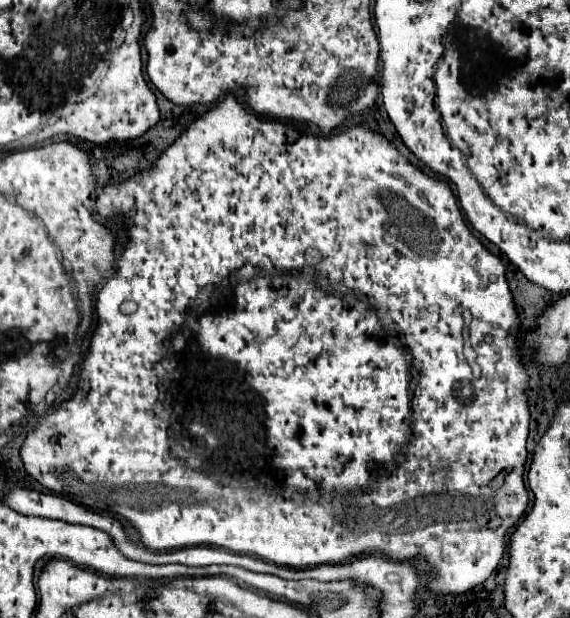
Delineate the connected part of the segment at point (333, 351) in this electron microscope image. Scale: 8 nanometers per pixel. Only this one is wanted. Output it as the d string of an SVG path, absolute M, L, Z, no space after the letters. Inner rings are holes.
M229 95L229 97L225 97L225 99L223 99L223 101L221 101L221 103L219 103L219 105L217 105L217 107L213 107L213 109L209 109L209 111L207 111L207 113L203 113L203 115L201 115L201 117L199 117L199 119L195 119L195 121L193 121L193 123L191 123L191 125L189 125L189 127L187 127L187 129L185 129L185 131L183 131L183 133L181 133L181 135L179 135L179 137L177 137L177 139L175 139L175 143L173 143L173 145L169 145L169 147L167 147L167 149L165 149L165 151L163 151L163 153L161 153L161 157L159 157L159 159L157 159L157 161L155 161L155 163L153 163L153 167L151 167L151 169L147 169L147 171L139 171L139 173L137 173L137 175L133 175L133 177L129 177L129 179L127 179L127 181L123 181L123 183L111 183L111 185L107 185L107 187L103 187L103 191L101 191L101 193L99 193L99 195L97 195L97 197L95 197L95 203L93 203L93 209L95 209L95 211L97 211L97 213L99 213L99 215L103 215L103 217L105 217L105 219L111 219L111 213L121 213L121 217L123 217L123 219L131 219L131 247L125 247L125 249L123 249L123 253L121 253L121 257L119 257L119 261L117 261L117 269L115 269L115 273L113 273L113 277L109 277L109 279L107 279L107 283L105 283L105 285L103 285L103 289L101 289L101 291L99 291L99 295L97 295L97 301L95 301L95 311L97 311L97 323L99 323L99 325L97 325L97 329L95 329L95 333L93 333L93 337L91 337L91 347L89 347L89 351L87 351L87 355L85 355L85 359L83 359L83 363L81 363L81 367L79 367L79 381L77 381L77 391L75 391L75 393L73 393L73 395L71 395L71 397L69 397L69 399L67 399L67 401L63 401L63 403L61 403L61 405L59 405L59 407L57 407L57 409L55 409L55 413L49 413L49 415L43 415L43 417L41 417L41 421L39 421L39 423L37 423L37 425L35 425L35 427L33 427L33 429L31 429L31 431L29 431L29 433L27 433L27 437L25 437L25 441L23 441L23 447L21 447L21 451L19 451L19 453L21 453L21 459L23 459L23 465L25 465L25 469L27 469L27 473L29 473L29 475L31 475L31 477L33 477L33 479L35 479L35 481L39 481L39 483L41 483L41 485L43 485L43 487L45 487L45 489L49 489L49 491L53 491L53 493L57 493L57 495L63 495L63 497L69 497L69 501L75 501L75 503L79 503L79 505L85 505L85 507L89 507L89 509L95 509L95 511L107 511L107 513L113 513L113 515L119 515L119 517L125 517L125 519L127 519L127 521L129 521L129 523L131 523L131 525L133 525L133 527L135 527L135 531L137 531L137 533L139 533L139 537L141 537L141 543L143 543L143 545L145 545L145 547L147 547L147 549L151 549L151 551L171 551L171 549L179 549L179 548L184 548L184 547L190 547L190 546L193 546L193 547L195 547L195 545L215 545L215 547L223 547L223 549L229 549L229 551L235 551L235 553L249 553L249 555L257 555L257 557L261 557L261 559L265 559L265 561L271 561L271 563L277 563L277 565L287 565L287 567L297 567L297 569L301 569L301 567L317 567L317 565L323 565L323 563L345 563L345 561L347 561L347 559L351 559L351 557L357 557L357 555L363 555L363 553L375 553L375 551L379 551L379 553L385 553L385 555L387 555L387 557L389 557L389 559L393 559L393 561L409 561L409 559L417 559L417 557L423 557L423 559L425 559L425 561L427 561L427 565L429 565L429 567L431 567L431 571L433 571L433 577L431 577L431 579L429 579L429 583L427 583L427 589L429 589L429 591L431 591L431 593L435 593L435 595L461 595L461 593L465 593L465 591L469 591L469 589L473 589L473 587L477 587L477 585L481 585L481 583L483 583L483 581L485 581L485 579L487 579L487 577L489 577L489 575L491 575L491 573L493 573L493 569L495 569L495 567L497 567L497 563L499 563L499 561L501 561L501 557L503 557L503 551L505 551L505 533L507 533L507 531L509 531L509 529L511 529L511 527L513 527L513 525L515 525L515 523L517 523L517 521L519 521L519 519L521 519L521 517L523 517L523 513L525 513L525 512L526 512L526 509L527 509L527 506L528 506L528 503L529 503L529 493L528 493L528 491L527 491L527 489L526 489L526 487L525 487L525 483L523 483L523 471L525 471L525 463L526 463L526 460L527 460L527 448L526 448L526 446L527 446L527 438L528 438L528 435L529 435L529 423L530 423L530 419L531 419L531 413L530 413L530 411L529 411L529 397L527 397L527 385L529 385L529 373L527 373L527 369L525 369L525 365L523 365L523 359L521 359L521 345L519 345L519 317L517 317L517 309L515 309L515 301L513 301L513 295L511 295L511 289L509 289L509 283L507 283L507 277L505 277L505 271L507 271L507 267L505 267L505 265L503 265L503 261L501 261L501 257L497 257L497 255L493 255L493 253L491 253L491 251L487 251L487 249L485 249L485 247L483 247L483 243L481 243L481 241L479 241L479 239L477 239L477 237L473 237L473 233L471 233L471 229L469 229L469 227L467 227L467 223L466 223L466 221L465 221L465 220L466 220L466 219L465 219L465 217L464 217L464 215L463 215L463 213L462 213L462 211L461 211L461 209L460 209L460 207L459 207L459 206L458 206L458 205L457 205L457 204L458 204L458 203L457 203L457 200L456 200L456 198L455 198L455 195L453 195L453 191L451 191L451 187L449 187L449 183L447 183L447 181L439 181L439 179L435 179L435 177L431 177L431 175L427 175L427 173L423 173L423 171L421 171L421 169L419 169L419 167L415 167L415 165L413 165L413 163L409 163L409 161L407 161L407 159L405 159L405 157L403 157L403 155L401 155L401 153L399 153L399 151L397 151L397 149L395 149L395 147L393 147L393 145L391 145L391 143L389 143L389 141L387 141L387 137L383 137L383 135L381 135L381 133L375 133L375 131L371 131L371 129L369 129L369 127L365 127L365 125L351 125L351 127L345 127L345 129L343 129L343 131L341 131L341 133L337 133L337 135L331 135L331 137L317 137L317 135L311 135L311 133L303 133L303 131L295 131L295 129L293 129L293 127L295 127L295 125L293 125L293 123L285 123L285 121L275 121L275 119L267 119L267 117L259 117L259 115L255 115L255 113L253 113L253 111L251 111L251 109L247 109L247 107L245 107L245 105L243 105L243 103L241 103L241 101L237 101L237 97L235 97L235 95ZM245 261L253 261L253 265L265 265L265 269L301 269L301 271L303 271L303 273L319 273L319 275L321 275L321 277L325 277L325 279L329 279L329 285L331 285L331 287L335 287L335 289L341 289L341 285L343 285L343 287L345 287L345 289L347 289L347 291L355 291L355 293L341 293L341 291L333 291L333 289L326 289L326 288L325 288L325 287L323 287L323 285L318 285L318 284L319 284L319 283L318 283L318 282L317 282L317 281L315 281L315 280L313 280L313 279L311 279L311 278L309 278L309 277L305 277L305 275L304 275L304 274L303 274L303 273L298 273L298 274L296 274L296 275L293 275L293 274L291 274L291 275L289 275L289 273L287 273L287 272L285 272L285 271L284 271L284 272L275 272L275 271L265 271L265 269L259 269L259 267L253 267L253 269L251 269L251 267L249 267L249 269L241 269L241 271L237 271L237 277L247 277L247 279L237 279L237 277L233 277L233 279L231 279L231 281L229 281L229 283L231 283L231 287L215 287L215 293L201 293L201 297L199 297L199 303L197 303L197 305L195 305L195 307L191 307L191 301L193 301L193 299L195 299L195 297L197 297L197 293L199 293L199 289L201 289L201 285L209 285L209 281L213 281L213 277L225 277L225 273L233 273L233 269L239 269L239 267L241 267L241 265L245 265ZM129 307L137 307L137 309L135 309L135 311L133 311L133 313L131 313L131 315L129 315ZM179 325L183 325L183 327L181 327L181 331L179 331L179 333L181 333L181 335L183 335L183 339L185 339L185 347L183 347L183 349L181 349L181 351L179 351L179 353L173 353L173 359L175 359L175 361L177 361L177 363L175 363L175 371L173 371L173 373L171 373L171 375L169 375L169 377L167 377L167 385L165 385L165 384L164 384L164 382L163 382L163 378L162 378L162 377L163 377L163 376L162 376L162 375L160 375L160 376L158 376L158 375L157 375L157 373L155 373L155 363L157 363L157 361L161 361L161 341L163 341L163 339L169 339L169 337L171 337L171 335L173 335L173 333L175 333L175 331L177 331L177 329L179 329ZM391 333L399 333L399 335L401 335L401 337L403 337L403 341L405 341L405 345L407 345L407 347L411 347L411 355L413 355L413 373L415 373L415 377L413 377L413 383L411 383L411 389L413 389L413 441L411 441L411 443L409 443L409 440L410 440L410 437L411 437L411 424L412 424L412 405L411 405L411 396L412 396L412 393L411 393L411 390L410 390L410 385L409 385L409 384L410 384L410 382L411 382L411 379L412 379L412 376L411 376L411 373L410 373L410 369L411 369L411 359L410 359L410 357L409 357L409 353L407 353L407 349L405 349L405 353L403 353L403 345L401 345L401 341L397 341L397 337L393 337L393 335L391 335ZM170 437L172 437L172 438L173 438L173 439L175 439L175 443L177 443L177 445L179 445L179 447L181 447L181 451L183 451L183 453L181 453L181 457L183 457L183 459L185 459L185 463L187 463L187 465L189 465L189 467L187 467L187 465L185 465L185 463L183 463L183 461L181 461L181 459L180 459L180 458L177 458L177 457L173 457L173 456L171 456L171 455L170 455L170 456L168 456L168 453L167 453L167 452L168 452L168 451L170 451L170 448L169 448L169 447L170 447ZM387 463L397 463L397 467L395 467L395 471L393 471L393 473L391 473L391 477L387 477L387 479L383 479L383 481L379 481L379 483L377 483L377 485L369 485L369 483L371 483L371 479L373 479L373 477L377 477L377 475L379 475L379 467L383 467L383 465L387 465ZM259 477L275 477L275 478L271 478L271 479L272 479L272 480L273 480L273 482L274 482L274 483L273 483L273 482L272 482L272 484L268 484L268 483L266 483L266 484L264 484L264 486L263 486L263 484L262 484L262 485L261 485L261 484L259 484L259 485L258 485L258 486L256 486L256 487L255 487L255 488L253 488L253 489L248 489L248 487L247 487L247 486L246 486L246 485L245 485L245 484L244 484L244 483L251 483L251 481L249 481L249 479L259 479ZM308 495L315 495L315 496L322 496L322 495L328 495L328 496L329 496L329 495L340 495L340 496L341 496L341 497L329 497L329 503L323 503L323 497L308 497Z

